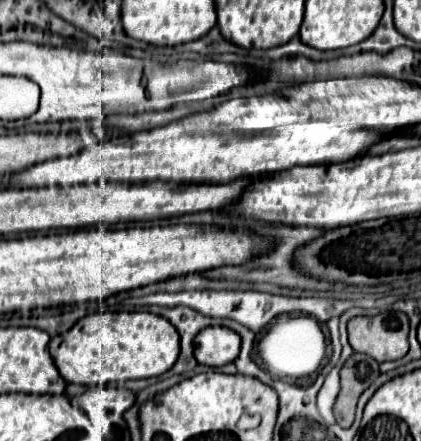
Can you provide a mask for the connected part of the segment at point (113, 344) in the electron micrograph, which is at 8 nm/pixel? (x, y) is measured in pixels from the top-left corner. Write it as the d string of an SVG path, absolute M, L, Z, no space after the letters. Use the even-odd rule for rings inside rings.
M99 312L81 318L69 332L53 336L49 344L49 352L55 360L59 374L65 382L83 384L83 386L101 386L107 382L127 382L139 378L161 376L173 368L181 352L181 338L175 326L171 326L165 318L159 318L149 312Z

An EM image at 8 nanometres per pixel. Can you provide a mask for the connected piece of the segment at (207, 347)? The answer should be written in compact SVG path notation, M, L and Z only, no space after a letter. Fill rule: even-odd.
M213 326L199 332L193 340L193 346L199 364L219 368L237 360L241 352L241 336L231 328Z

